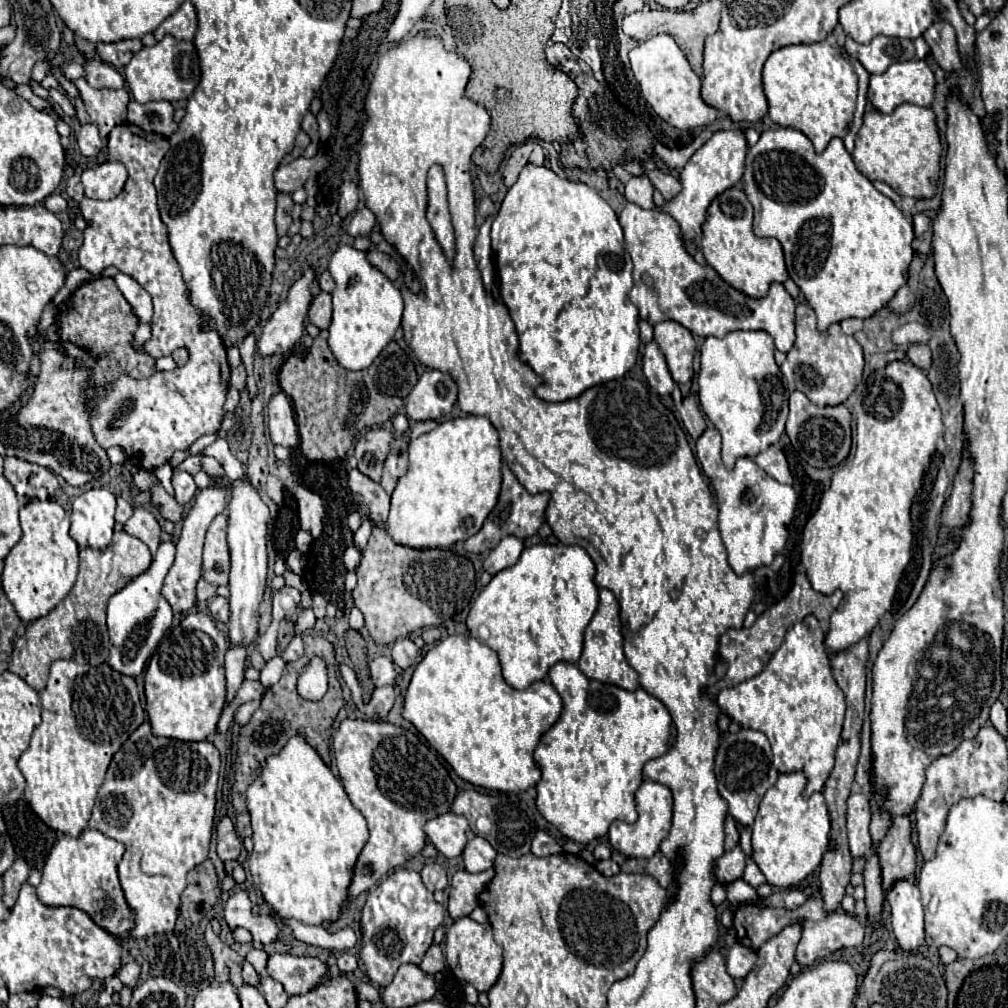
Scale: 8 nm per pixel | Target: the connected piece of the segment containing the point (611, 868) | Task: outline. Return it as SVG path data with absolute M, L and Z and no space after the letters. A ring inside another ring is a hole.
M600 860L600 862L596 862L596 870L600 874L604 874L604 876L614 876L614 874L620 872L620 868L618 868L618 864L614 860Z

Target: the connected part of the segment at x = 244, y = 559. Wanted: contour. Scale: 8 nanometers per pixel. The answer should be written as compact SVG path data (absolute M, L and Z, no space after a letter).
M250 478L234 480L230 486L228 502L228 546L230 546L230 622L228 636L232 644L250 644L258 632L258 606L262 602L266 586L266 528L268 506L262 502L258 490L252 486Z

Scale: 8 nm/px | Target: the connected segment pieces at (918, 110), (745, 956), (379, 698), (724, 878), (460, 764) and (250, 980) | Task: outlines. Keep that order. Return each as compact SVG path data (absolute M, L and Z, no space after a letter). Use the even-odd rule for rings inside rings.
M900 104L894 112L882 114L878 110L872 110L864 114L864 124L856 136L856 148L854 148L854 164L856 168L870 180L882 180L886 182L894 192L900 196L910 198L932 198L938 190L938 174L940 174L940 154L942 144L938 138L938 128L934 120L934 112L924 106L916 104Z
M734 944L728 952L728 958L726 958L726 968L728 968L728 974L732 978L746 978L746 974L754 968L756 964L756 952L742 946L742 944Z
M382 686L382 688L376 688L370 702L366 704L364 708L364 714L370 718L370 720L384 720L386 714L390 712L394 704L394 688L392 686Z
M736 846L730 852L724 852L716 862L714 862L714 876L720 884L730 884L738 878L742 878L744 872L744 860L748 855L742 852L740 846Z
M454 634L436 642L416 666L404 698L402 716L416 726L416 730L462 780L488 790L524 792L540 780L540 768L532 754L540 736L558 720L560 712L562 700L550 682L540 680L526 690L516 690L504 682L498 654L490 646L472 636Z
M248 962L242 964L242 980L244 980L246 984L250 984L250 986L260 986L258 974L256 974L256 970L252 968L252 964L248 964Z

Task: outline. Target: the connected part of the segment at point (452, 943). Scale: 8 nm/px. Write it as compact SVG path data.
M470 916L458 918L446 936L446 962L460 980L472 984L478 992L488 992L502 970L502 948L492 938L492 926L480 924Z

